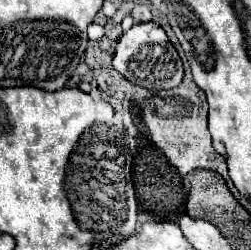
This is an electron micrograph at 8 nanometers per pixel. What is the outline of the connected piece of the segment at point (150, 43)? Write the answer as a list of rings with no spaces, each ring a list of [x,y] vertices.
[[[144,22],[134,24],[130,30],[126,30],[118,44],[114,54],[114,68],[124,74],[130,82],[136,82],[138,86],[150,88],[150,90],[162,90],[162,88],[176,88],[184,78],[184,66],[182,60],[168,40],[164,28],[158,22]]]

